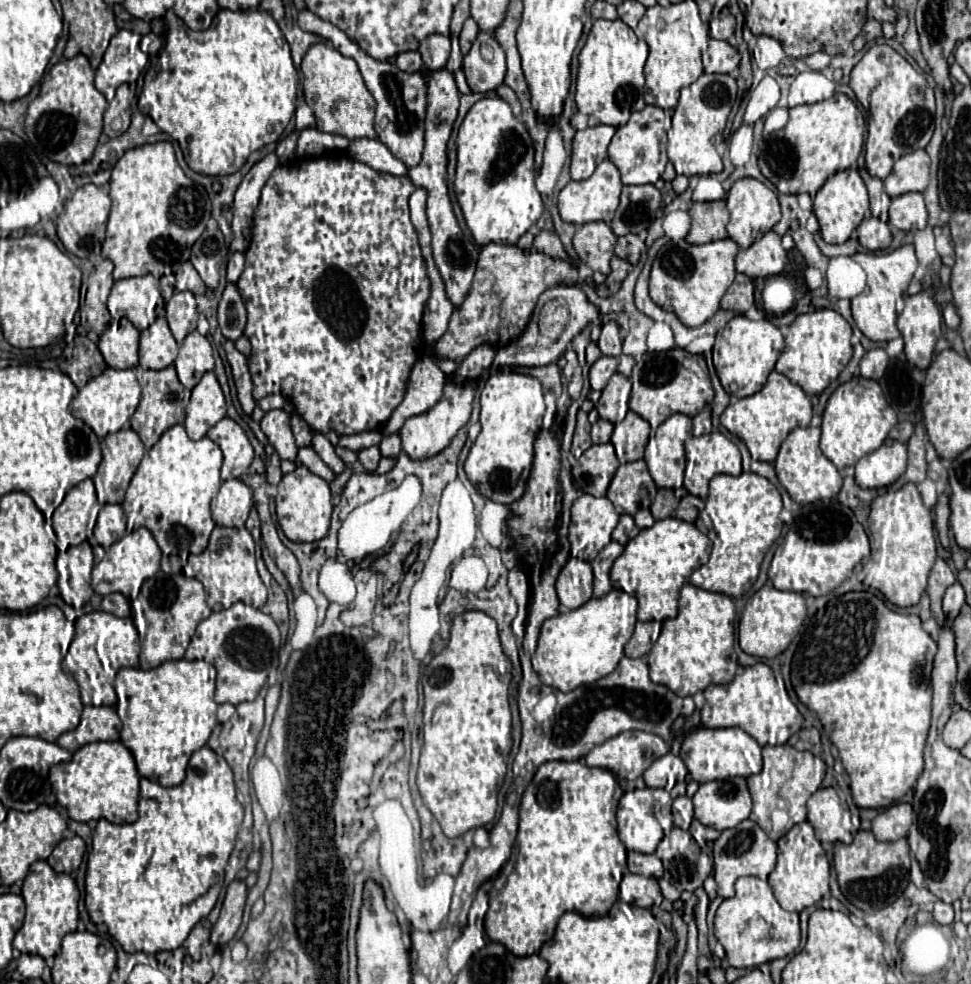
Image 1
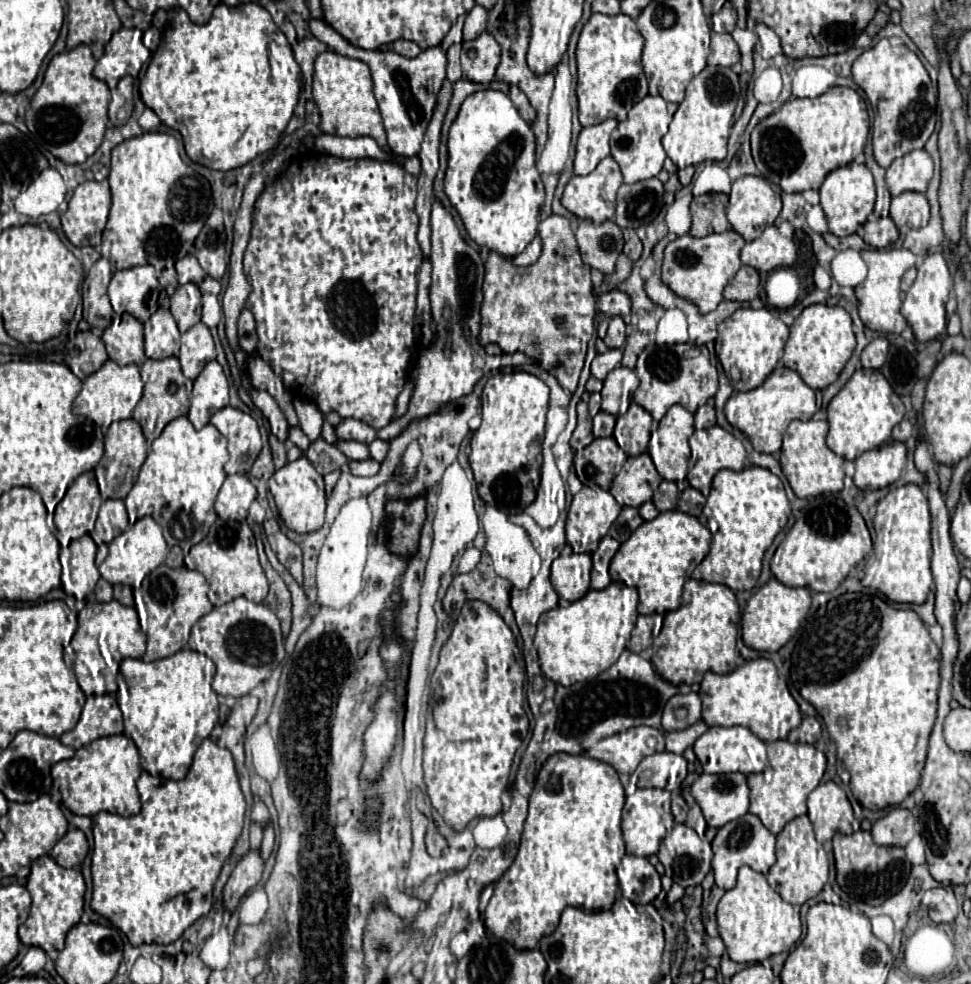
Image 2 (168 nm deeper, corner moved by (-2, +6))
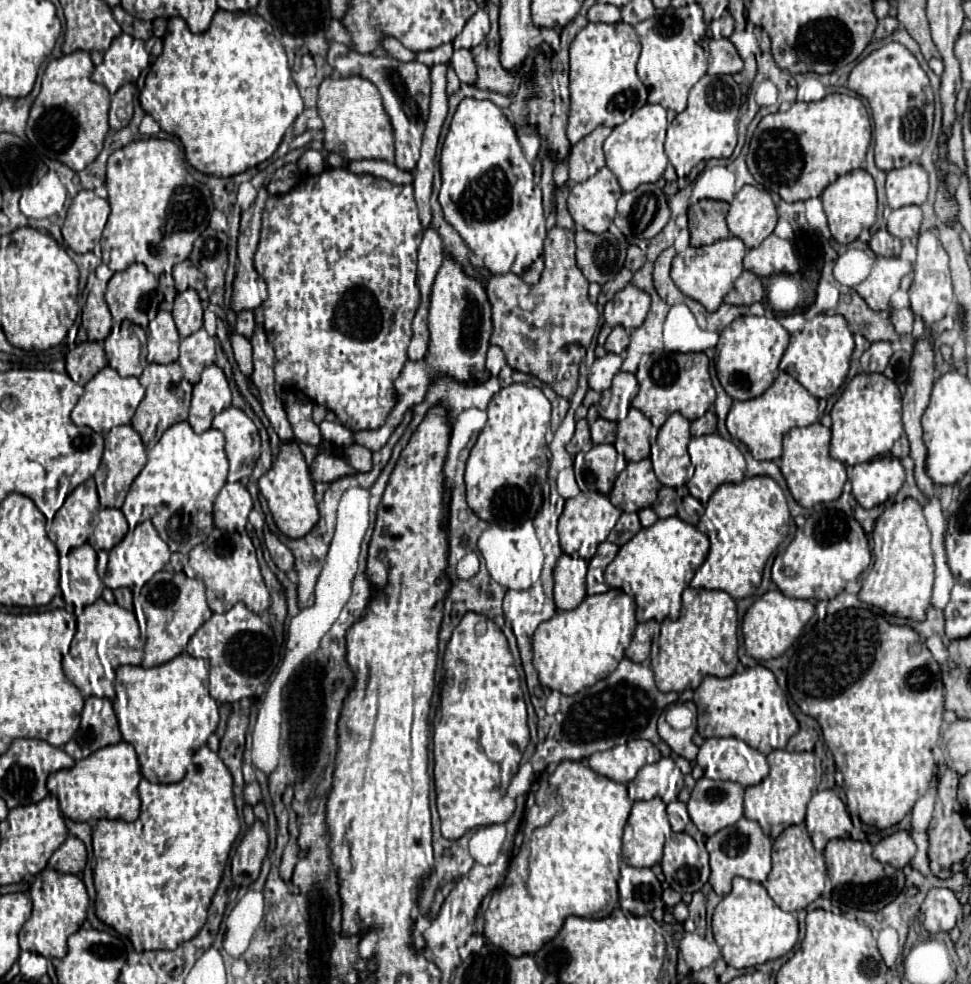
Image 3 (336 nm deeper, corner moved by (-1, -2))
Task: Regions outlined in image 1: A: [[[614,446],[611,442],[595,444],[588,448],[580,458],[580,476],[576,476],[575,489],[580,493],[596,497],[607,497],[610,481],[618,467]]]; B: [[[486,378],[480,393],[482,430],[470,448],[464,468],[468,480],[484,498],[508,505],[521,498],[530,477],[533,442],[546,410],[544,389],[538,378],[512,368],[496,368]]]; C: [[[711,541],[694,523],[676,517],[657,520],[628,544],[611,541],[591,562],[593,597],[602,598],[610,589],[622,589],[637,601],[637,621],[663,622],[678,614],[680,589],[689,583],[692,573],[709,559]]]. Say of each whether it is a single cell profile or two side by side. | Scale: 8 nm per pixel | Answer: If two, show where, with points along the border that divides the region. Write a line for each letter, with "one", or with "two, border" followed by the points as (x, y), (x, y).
A: one
B: one
C: two, border (625, 545), (615, 558), (609, 571), (609, 579), (613, 587)

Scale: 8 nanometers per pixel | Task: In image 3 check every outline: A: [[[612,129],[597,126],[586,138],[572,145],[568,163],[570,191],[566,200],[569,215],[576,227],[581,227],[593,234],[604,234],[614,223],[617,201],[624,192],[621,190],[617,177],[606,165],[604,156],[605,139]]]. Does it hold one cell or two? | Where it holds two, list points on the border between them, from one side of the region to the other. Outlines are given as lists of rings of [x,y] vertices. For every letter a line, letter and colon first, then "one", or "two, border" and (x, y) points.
A: two, border (606, 165), (583, 181), (571, 184)

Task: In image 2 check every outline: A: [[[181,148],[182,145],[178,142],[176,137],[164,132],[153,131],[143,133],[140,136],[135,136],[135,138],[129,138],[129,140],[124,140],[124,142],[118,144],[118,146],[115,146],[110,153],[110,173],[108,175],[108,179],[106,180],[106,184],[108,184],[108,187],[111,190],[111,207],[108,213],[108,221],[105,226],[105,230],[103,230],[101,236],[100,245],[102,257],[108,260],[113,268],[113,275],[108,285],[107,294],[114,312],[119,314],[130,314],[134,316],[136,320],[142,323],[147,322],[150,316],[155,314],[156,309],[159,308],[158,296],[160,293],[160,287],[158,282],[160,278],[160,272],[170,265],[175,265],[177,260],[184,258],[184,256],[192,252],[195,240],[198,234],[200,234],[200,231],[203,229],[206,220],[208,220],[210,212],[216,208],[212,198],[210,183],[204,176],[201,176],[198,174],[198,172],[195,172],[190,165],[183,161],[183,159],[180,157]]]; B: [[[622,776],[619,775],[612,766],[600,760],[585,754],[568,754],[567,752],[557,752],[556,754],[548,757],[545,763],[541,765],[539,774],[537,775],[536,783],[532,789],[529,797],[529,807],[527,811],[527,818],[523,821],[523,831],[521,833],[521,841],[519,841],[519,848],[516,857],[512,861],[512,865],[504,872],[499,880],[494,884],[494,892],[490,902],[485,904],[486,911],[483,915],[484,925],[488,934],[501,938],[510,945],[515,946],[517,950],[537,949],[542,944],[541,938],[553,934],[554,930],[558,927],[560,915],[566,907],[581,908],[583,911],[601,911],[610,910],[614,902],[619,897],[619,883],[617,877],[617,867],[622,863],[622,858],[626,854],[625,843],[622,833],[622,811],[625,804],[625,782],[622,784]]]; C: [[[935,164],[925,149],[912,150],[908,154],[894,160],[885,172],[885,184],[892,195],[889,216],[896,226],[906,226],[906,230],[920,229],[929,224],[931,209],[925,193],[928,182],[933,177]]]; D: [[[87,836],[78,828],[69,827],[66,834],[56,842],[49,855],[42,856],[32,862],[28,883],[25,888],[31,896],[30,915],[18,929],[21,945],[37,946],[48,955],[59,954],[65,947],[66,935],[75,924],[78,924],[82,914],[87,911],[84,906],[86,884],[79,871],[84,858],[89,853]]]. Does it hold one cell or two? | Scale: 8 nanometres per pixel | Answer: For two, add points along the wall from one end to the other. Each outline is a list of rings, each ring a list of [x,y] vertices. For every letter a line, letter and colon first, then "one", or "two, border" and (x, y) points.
A: two, border (113, 271), (133, 265), (150, 264), (159, 272)
B: one
C: two, border (924, 193), (908, 190), (892, 197)
D: two, border (48, 855), (64, 867), (78, 868)

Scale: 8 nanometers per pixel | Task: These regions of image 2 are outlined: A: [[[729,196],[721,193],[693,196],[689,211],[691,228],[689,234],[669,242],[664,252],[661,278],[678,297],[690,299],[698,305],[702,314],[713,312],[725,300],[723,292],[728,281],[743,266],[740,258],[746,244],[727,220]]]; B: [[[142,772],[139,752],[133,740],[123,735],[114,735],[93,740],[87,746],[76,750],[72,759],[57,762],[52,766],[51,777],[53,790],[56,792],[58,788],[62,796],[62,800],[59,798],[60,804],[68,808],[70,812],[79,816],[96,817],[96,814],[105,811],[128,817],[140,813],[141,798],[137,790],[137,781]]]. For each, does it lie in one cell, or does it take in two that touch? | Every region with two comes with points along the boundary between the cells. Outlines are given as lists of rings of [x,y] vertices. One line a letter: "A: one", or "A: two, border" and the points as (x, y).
A: two, border (731, 229), (702, 236), (689, 234)
B: one

